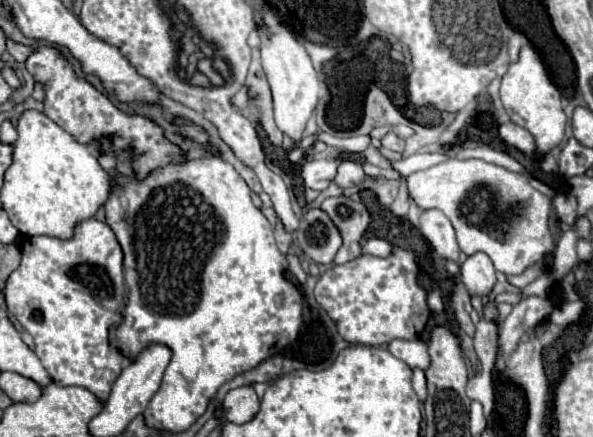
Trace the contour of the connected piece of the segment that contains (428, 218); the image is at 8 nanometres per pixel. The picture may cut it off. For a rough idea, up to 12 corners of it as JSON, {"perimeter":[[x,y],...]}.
{"perimeter":[[441,210],[421,214],[421,234],[441,258],[459,258],[455,230]]}

